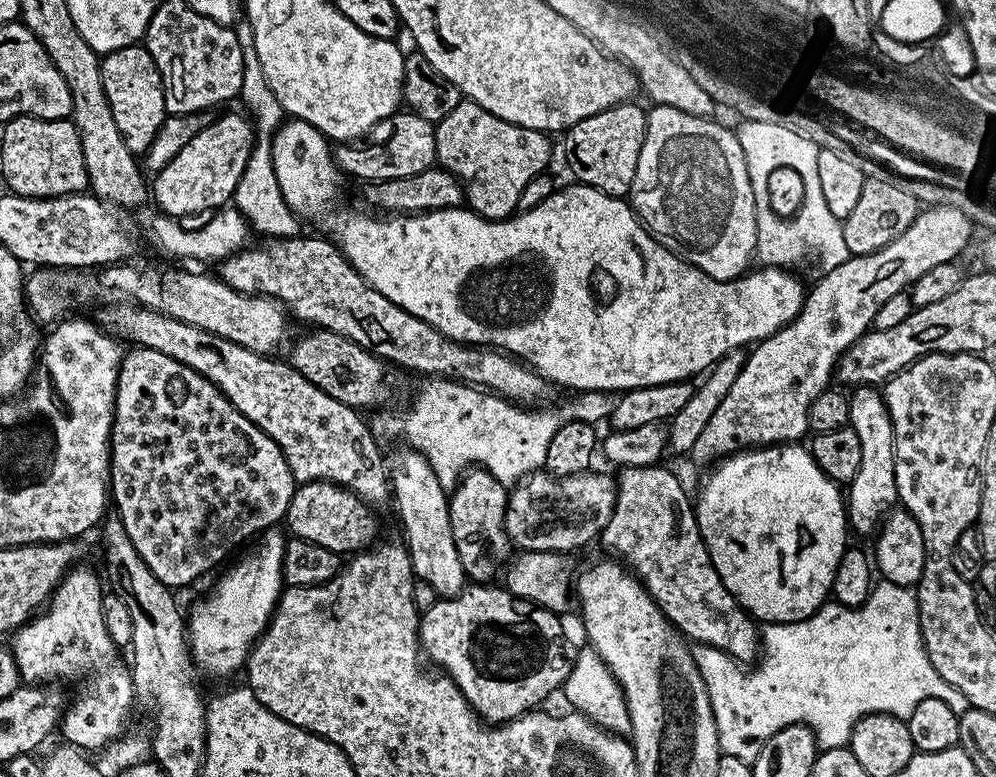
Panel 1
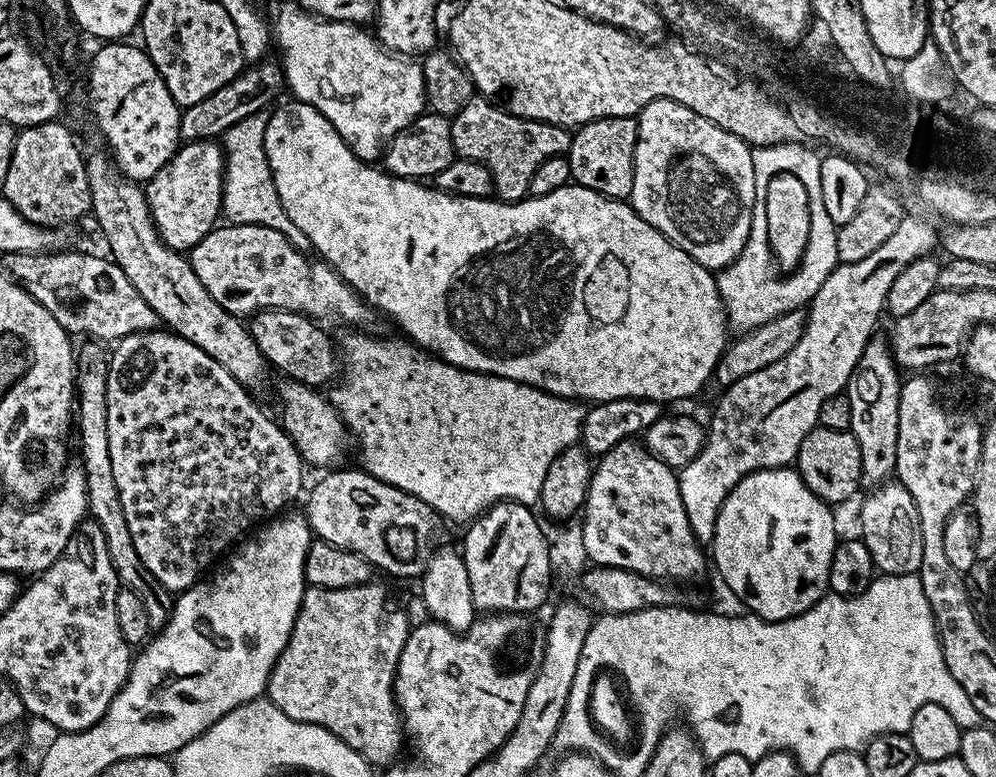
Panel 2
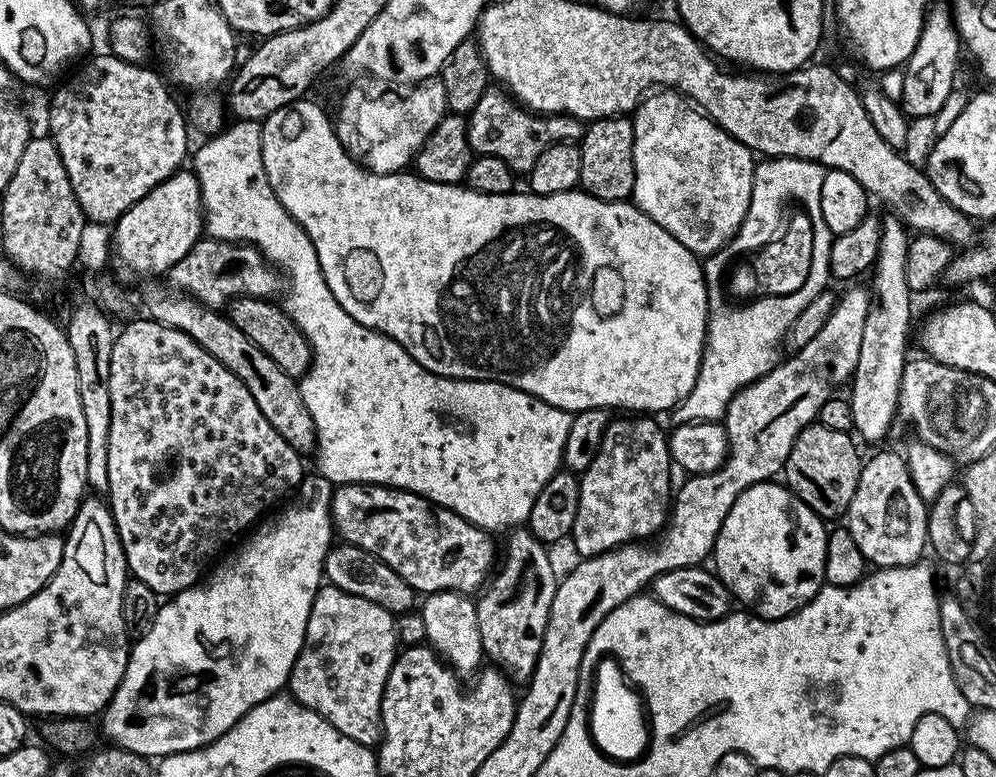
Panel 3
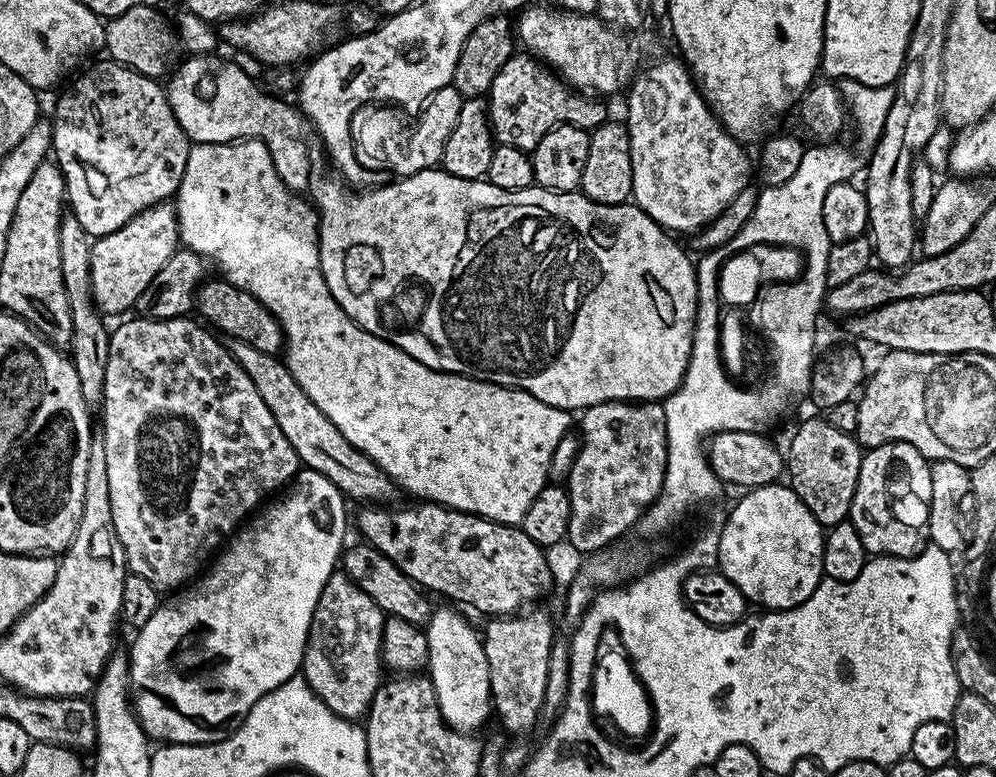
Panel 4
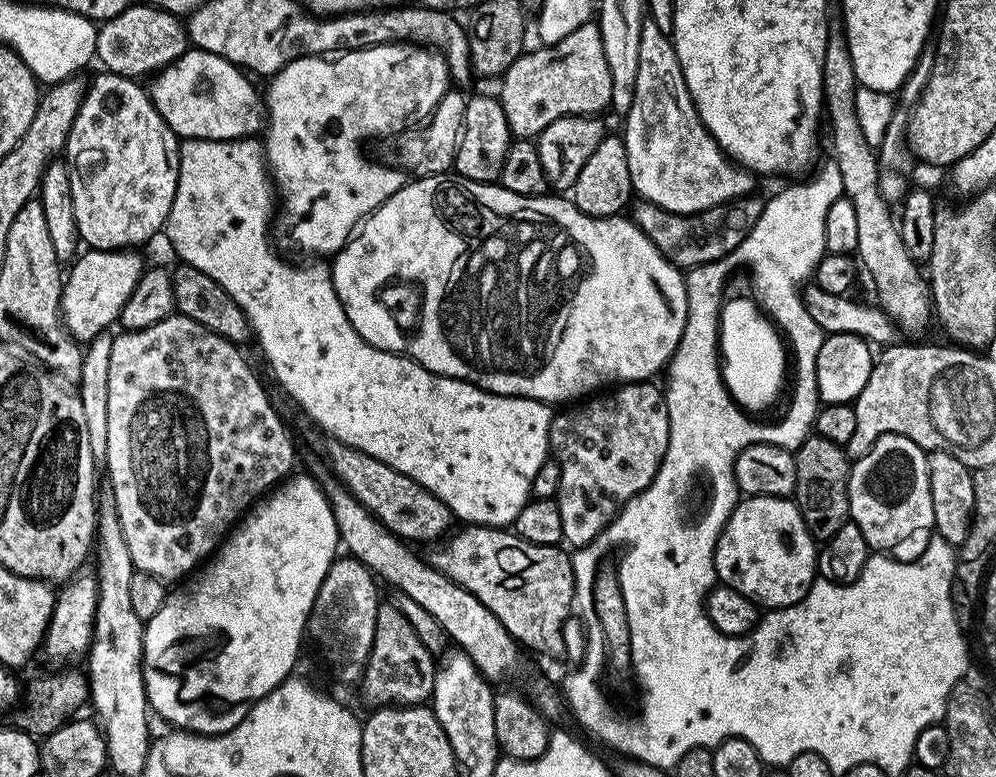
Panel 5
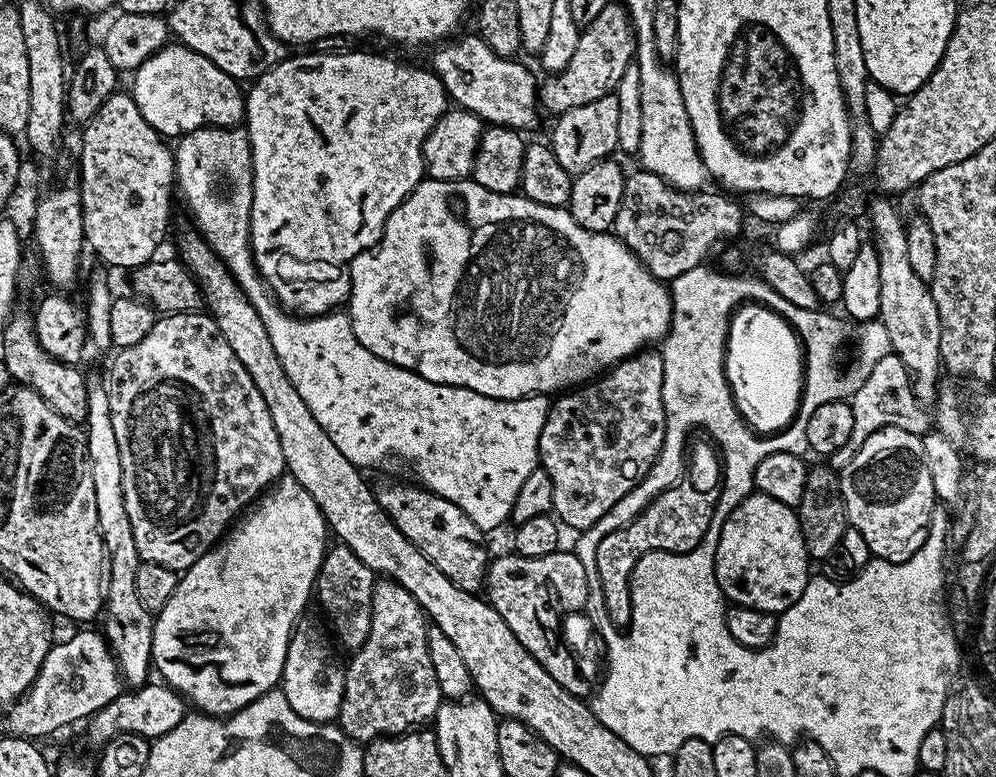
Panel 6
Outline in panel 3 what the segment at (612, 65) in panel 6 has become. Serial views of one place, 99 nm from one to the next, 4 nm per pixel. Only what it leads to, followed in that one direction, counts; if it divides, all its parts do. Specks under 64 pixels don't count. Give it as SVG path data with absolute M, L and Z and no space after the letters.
M496 86L489 87L482 98L478 98L478 106L467 113L466 119L468 145L472 147L473 153L502 158L513 174L528 173L534 162L538 162L538 154L542 154L542 150L551 144L579 141L586 127L585 121L573 116L533 115L527 108L517 104L507 91Z

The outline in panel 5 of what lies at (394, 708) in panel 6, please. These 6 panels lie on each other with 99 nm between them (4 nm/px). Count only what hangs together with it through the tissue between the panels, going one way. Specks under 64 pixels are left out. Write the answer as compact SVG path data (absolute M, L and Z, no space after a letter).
M381 603L374 626L374 642L364 668L364 700L373 709L389 706L411 706L431 701L436 681L437 661L406 622L406 614L395 603Z

